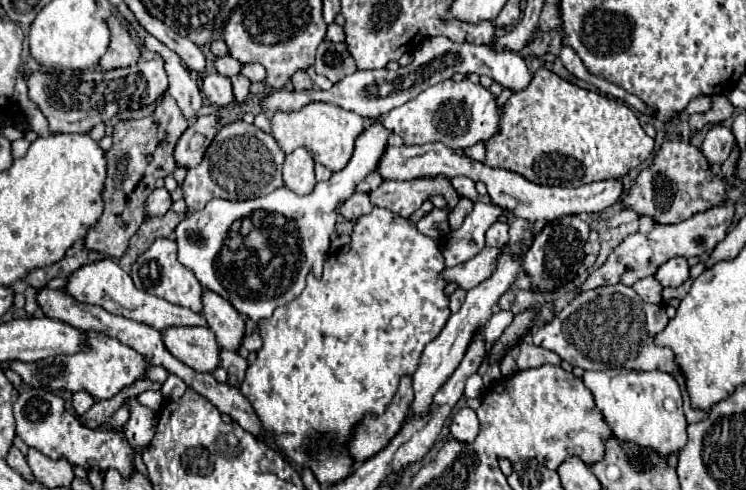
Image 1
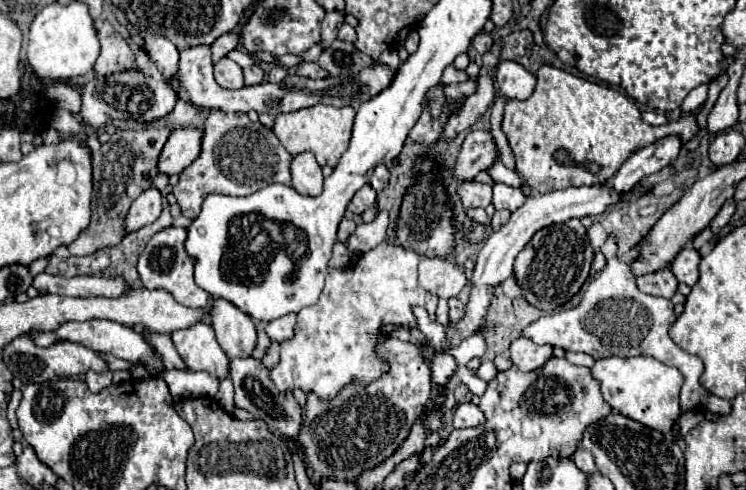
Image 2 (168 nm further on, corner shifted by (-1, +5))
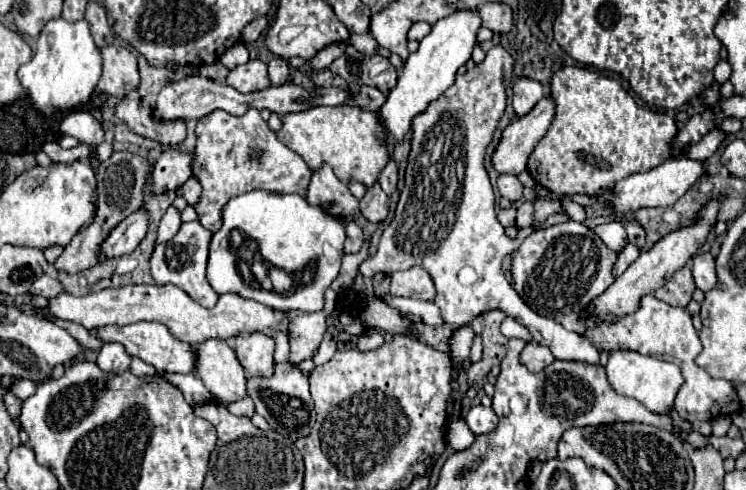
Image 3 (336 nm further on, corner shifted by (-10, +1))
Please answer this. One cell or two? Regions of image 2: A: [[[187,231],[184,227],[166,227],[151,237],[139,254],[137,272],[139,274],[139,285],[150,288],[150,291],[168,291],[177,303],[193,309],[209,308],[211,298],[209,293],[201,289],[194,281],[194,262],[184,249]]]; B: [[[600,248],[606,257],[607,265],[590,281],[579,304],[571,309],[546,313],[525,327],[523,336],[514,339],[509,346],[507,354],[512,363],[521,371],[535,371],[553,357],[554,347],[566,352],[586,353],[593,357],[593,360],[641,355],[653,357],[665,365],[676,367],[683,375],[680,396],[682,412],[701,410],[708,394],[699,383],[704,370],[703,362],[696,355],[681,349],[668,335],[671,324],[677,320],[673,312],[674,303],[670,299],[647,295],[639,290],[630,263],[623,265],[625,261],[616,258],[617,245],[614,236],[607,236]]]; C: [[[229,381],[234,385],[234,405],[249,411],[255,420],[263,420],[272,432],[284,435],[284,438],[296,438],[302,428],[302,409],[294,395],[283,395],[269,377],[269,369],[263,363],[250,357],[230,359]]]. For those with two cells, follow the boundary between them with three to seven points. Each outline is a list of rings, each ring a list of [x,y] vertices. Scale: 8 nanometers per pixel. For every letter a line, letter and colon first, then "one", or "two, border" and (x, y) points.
A: one
B: two, border (523, 336), (527, 336), (537, 344), (546, 343), (553, 348)
C: one

